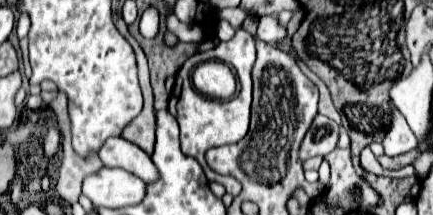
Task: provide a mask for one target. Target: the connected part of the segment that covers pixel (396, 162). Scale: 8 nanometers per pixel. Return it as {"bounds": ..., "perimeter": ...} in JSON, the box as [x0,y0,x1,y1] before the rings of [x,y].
{"bounds":[379,151,417,169],"perimeter":[[[417,151],[399,155],[399,157],[379,157],[379,163],[381,163],[385,169],[401,169],[401,167],[409,165],[409,163],[415,159],[415,155],[417,155]]]}

